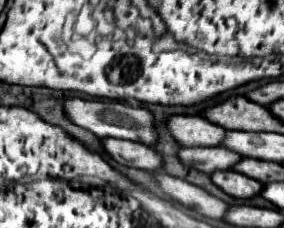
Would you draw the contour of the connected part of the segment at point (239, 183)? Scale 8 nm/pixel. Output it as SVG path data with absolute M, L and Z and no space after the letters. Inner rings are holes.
M216 170L210 174L210 180L218 188L222 188L228 196L234 196L234 198L252 198L262 188L262 184L256 182L254 178L248 178L234 170Z

